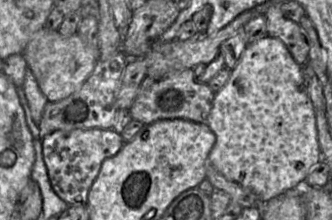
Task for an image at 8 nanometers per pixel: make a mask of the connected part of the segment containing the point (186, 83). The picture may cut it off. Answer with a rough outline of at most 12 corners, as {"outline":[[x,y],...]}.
{"outline":[[188,68],[146,76],[129,110],[144,125],[207,124],[214,95]]}

